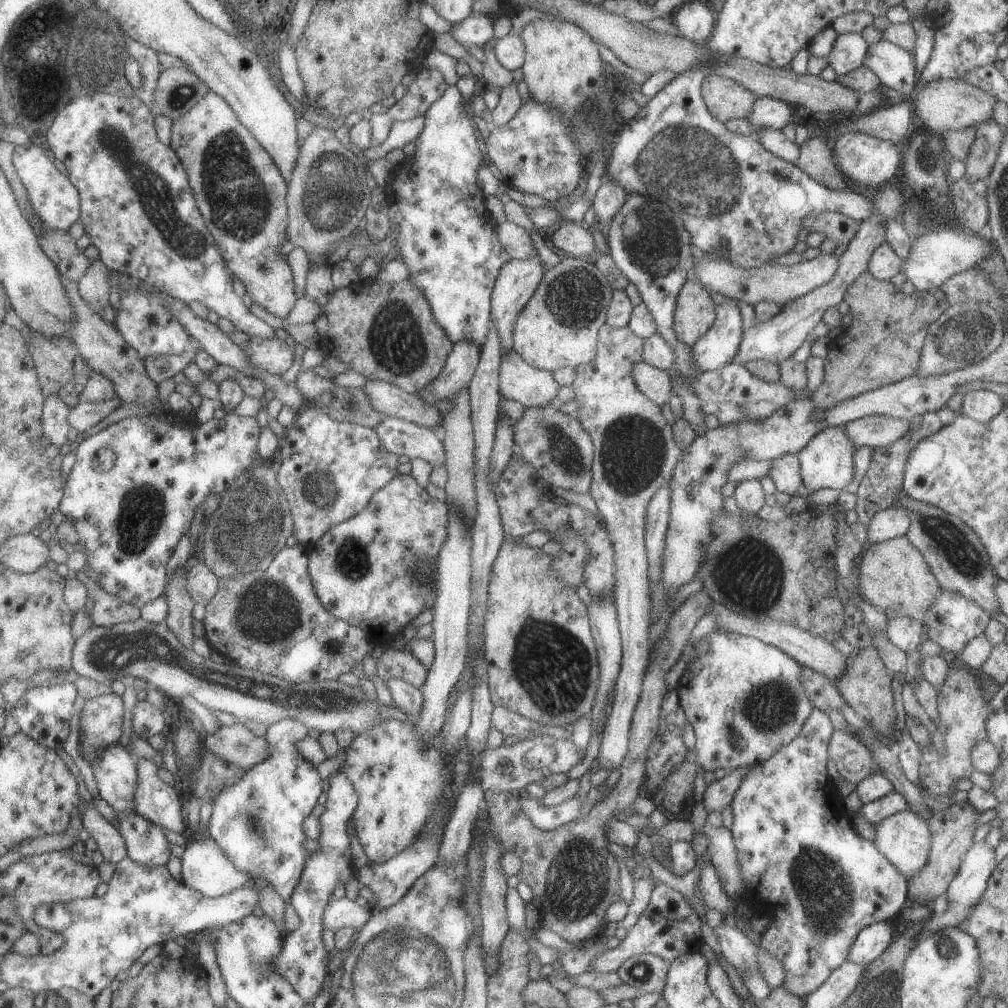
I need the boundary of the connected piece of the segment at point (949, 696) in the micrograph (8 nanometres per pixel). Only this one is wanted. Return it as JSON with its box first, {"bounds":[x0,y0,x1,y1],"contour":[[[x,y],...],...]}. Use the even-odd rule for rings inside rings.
{"bounds":[918,666,989,797],"contour":[[[949,666],[944,683],[937,691],[938,720],[934,723],[944,740],[945,753],[944,756],[939,756],[933,746],[920,747],[922,755],[918,766],[921,787],[931,796],[947,797],[951,784],[959,778],[968,778],[974,770],[970,761],[970,750],[977,741],[986,739],[985,719],[989,712],[988,702],[981,697],[977,680],[977,672],[965,667],[955,670]]]}

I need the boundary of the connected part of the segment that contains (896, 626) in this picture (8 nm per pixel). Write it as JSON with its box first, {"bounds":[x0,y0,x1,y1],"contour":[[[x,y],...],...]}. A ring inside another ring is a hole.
{"bounds":[886,617,923,654],"contour":[[[909,617],[888,619],[886,624],[888,641],[906,654],[911,654],[918,648],[922,632],[923,624]]]}

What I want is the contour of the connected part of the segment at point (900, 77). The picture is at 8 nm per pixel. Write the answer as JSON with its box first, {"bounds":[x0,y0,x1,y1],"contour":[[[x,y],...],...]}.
{"bounds":[862,38,918,98],"contour":[[[883,38],[868,45],[862,65],[875,74],[880,85],[893,88],[895,92],[903,94],[904,98],[909,96],[918,79],[912,53]]]}

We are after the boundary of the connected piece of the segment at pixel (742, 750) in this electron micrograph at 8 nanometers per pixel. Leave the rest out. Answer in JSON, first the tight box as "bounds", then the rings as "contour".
{"bounds":[650,632,813,819],"contour":[[[710,632],[696,648],[693,666],[677,682],[677,694],[686,722],[694,731],[696,741],[686,752],[685,760],[665,777],[658,791],[650,799],[665,815],[683,819],[689,817],[694,803],[691,790],[699,767],[704,771],[729,768],[733,770],[765,762],[778,748],[791,742],[800,731],[803,721],[813,710],[799,680],[800,664],[774,646],[734,632]]]}

